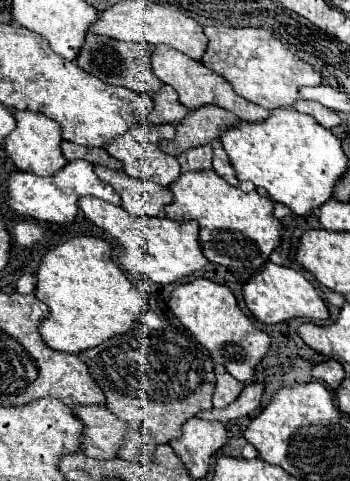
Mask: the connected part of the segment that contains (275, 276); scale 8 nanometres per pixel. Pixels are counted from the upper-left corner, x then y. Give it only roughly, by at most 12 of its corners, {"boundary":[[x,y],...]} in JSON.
{"boundary":[[270,261],[244,285],[266,325],[330,319],[300,271]]}

